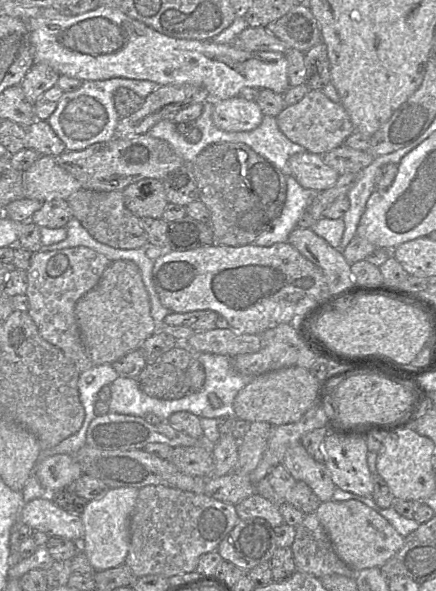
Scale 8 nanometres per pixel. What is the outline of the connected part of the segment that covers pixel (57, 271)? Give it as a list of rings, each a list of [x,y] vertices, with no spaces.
[[[83,246],[52,251],[37,251],[32,254],[31,264],[26,270],[28,287],[28,314],[35,322],[39,335],[50,344],[58,347],[83,373],[93,367],[83,345],[75,317],[78,300],[93,289],[103,271],[111,263],[104,255]]]

